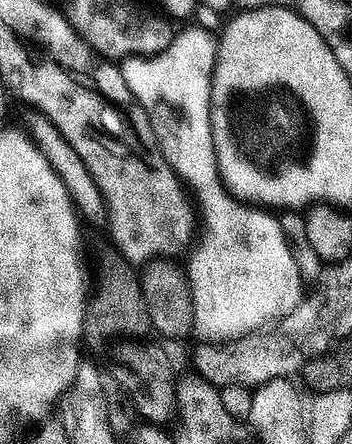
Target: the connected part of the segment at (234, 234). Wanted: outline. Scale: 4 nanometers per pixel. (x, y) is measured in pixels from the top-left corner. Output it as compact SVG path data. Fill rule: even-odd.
M197 28L193 32L193 48L174 46L163 50L158 56L131 56L124 61L123 71L131 94L149 115L153 132L157 136L157 145L165 155L165 161L171 165L174 174L180 178L195 201L199 213L199 235L188 253L190 256L189 264L187 263L189 289L193 299L193 332L201 335L202 341L220 346L268 329L291 314L303 302L303 281L281 229L280 219L272 211L250 206L236 196L230 196L221 181L209 117L211 78L216 61L217 40L214 33L212 36Z

